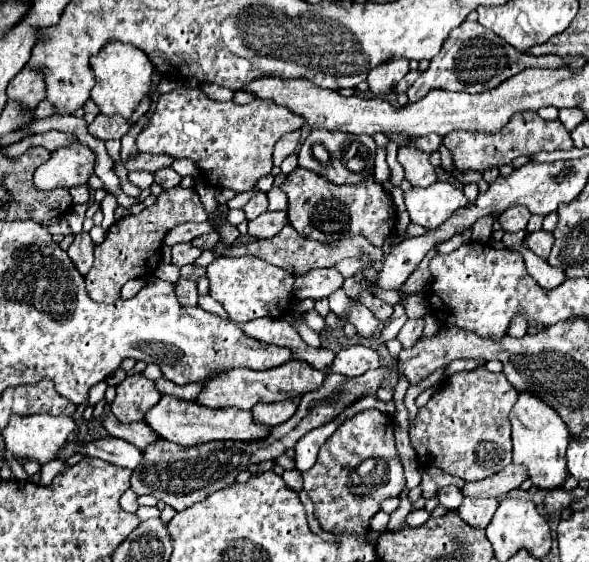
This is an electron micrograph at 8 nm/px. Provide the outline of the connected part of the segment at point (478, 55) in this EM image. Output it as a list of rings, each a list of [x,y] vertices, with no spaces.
[[[464,21],[458,29],[452,29],[448,39],[442,45],[442,51],[430,61],[430,67],[414,81],[414,85],[406,91],[408,103],[416,103],[428,95],[432,89],[446,89],[446,91],[466,91],[466,93],[484,93],[488,89],[498,87],[506,77],[512,77],[528,67],[546,67],[558,69],[566,65],[562,57],[544,55],[534,57],[530,53],[518,53],[512,45],[506,45],[496,33],[488,31],[480,23]]]

